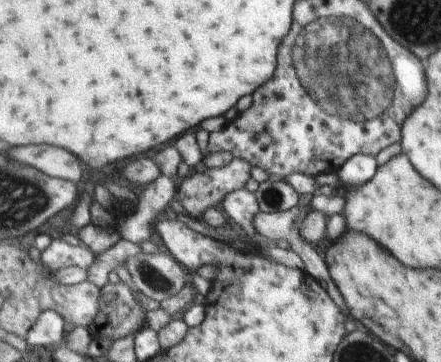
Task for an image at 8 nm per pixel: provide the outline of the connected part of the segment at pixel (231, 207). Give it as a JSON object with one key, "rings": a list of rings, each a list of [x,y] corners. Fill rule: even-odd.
{"rings":[[[247,189],[232,191],[222,201],[226,217],[232,219],[246,233],[249,239],[255,236],[253,220],[260,213],[259,200],[256,195]]]}

